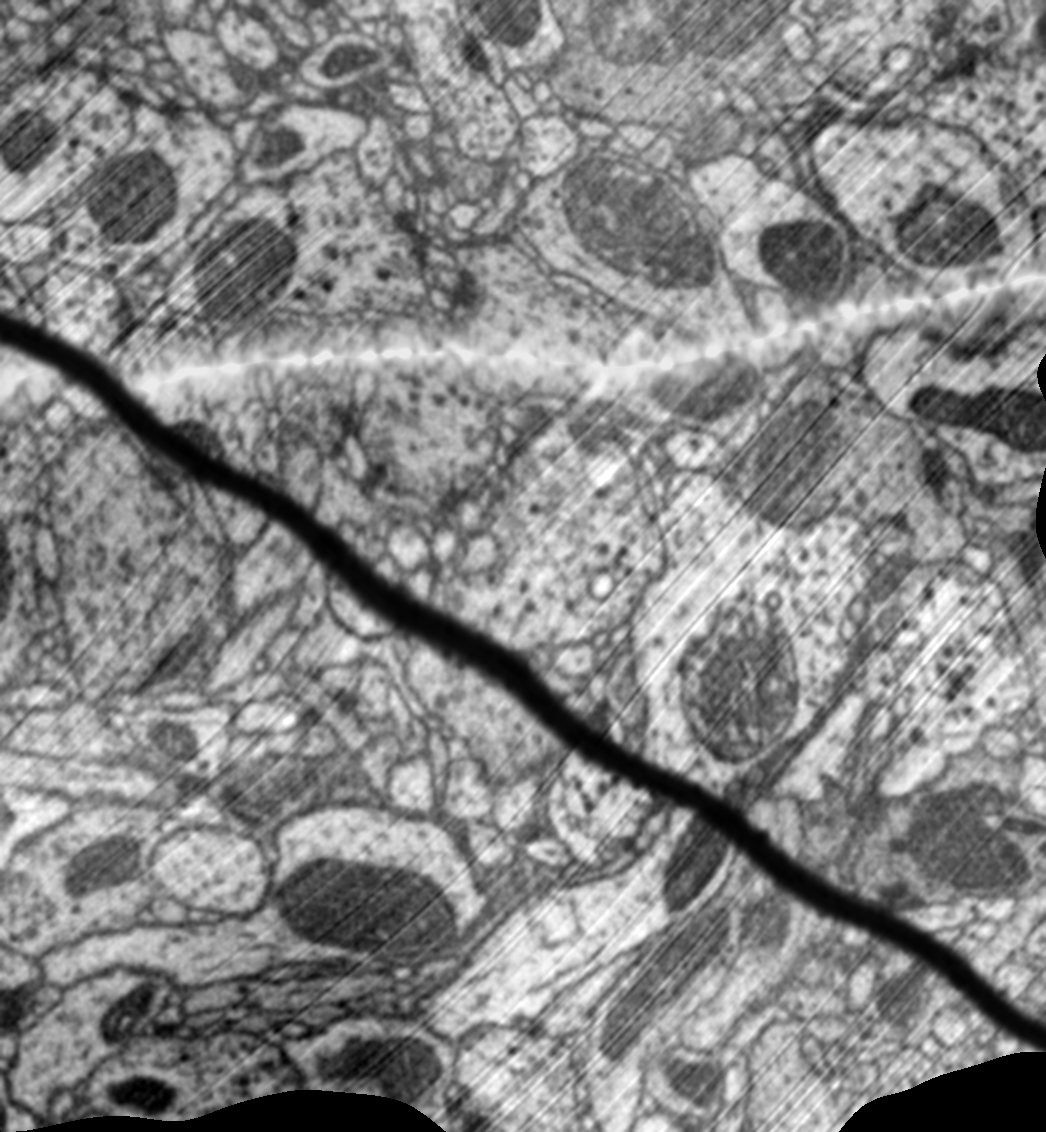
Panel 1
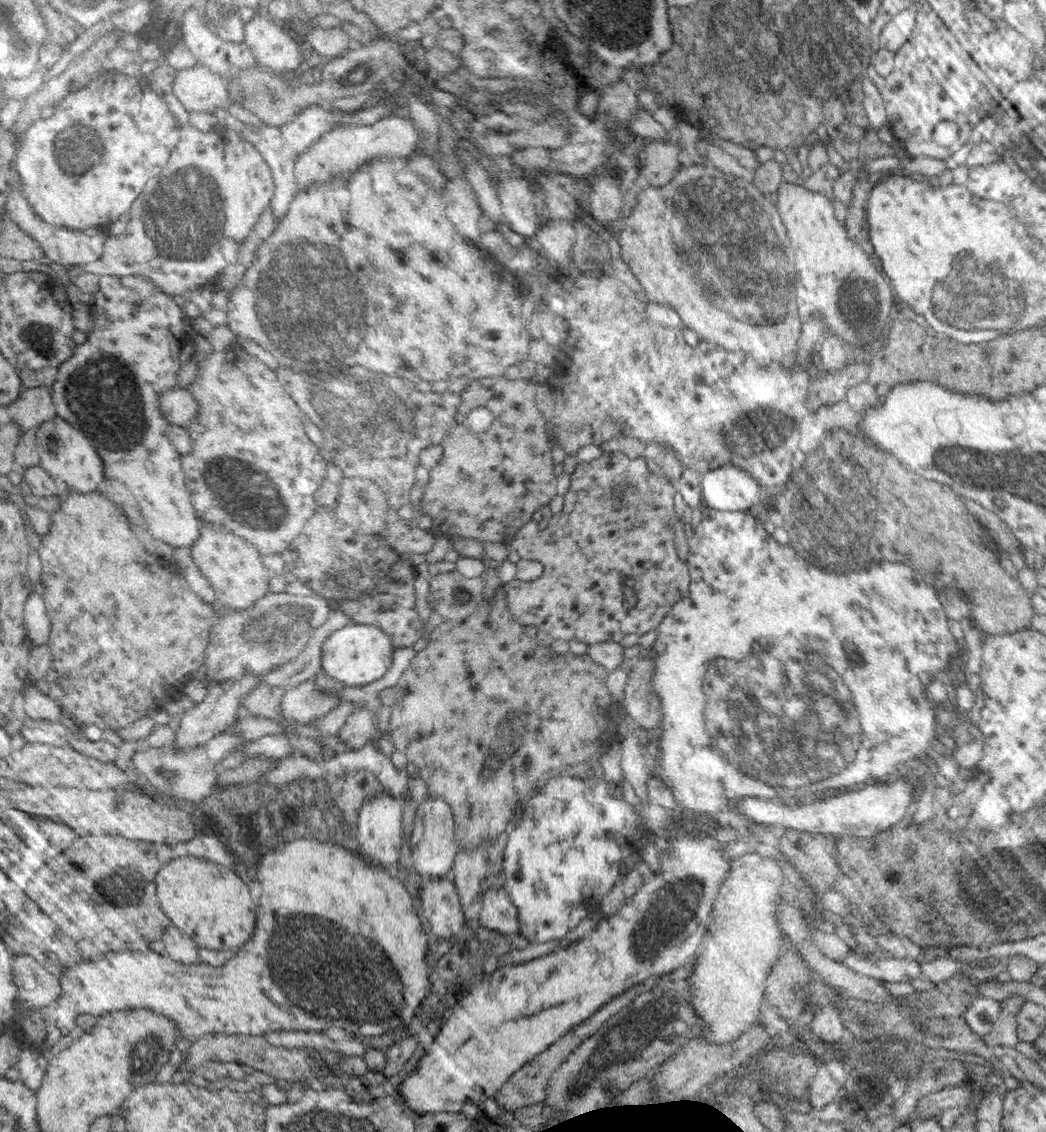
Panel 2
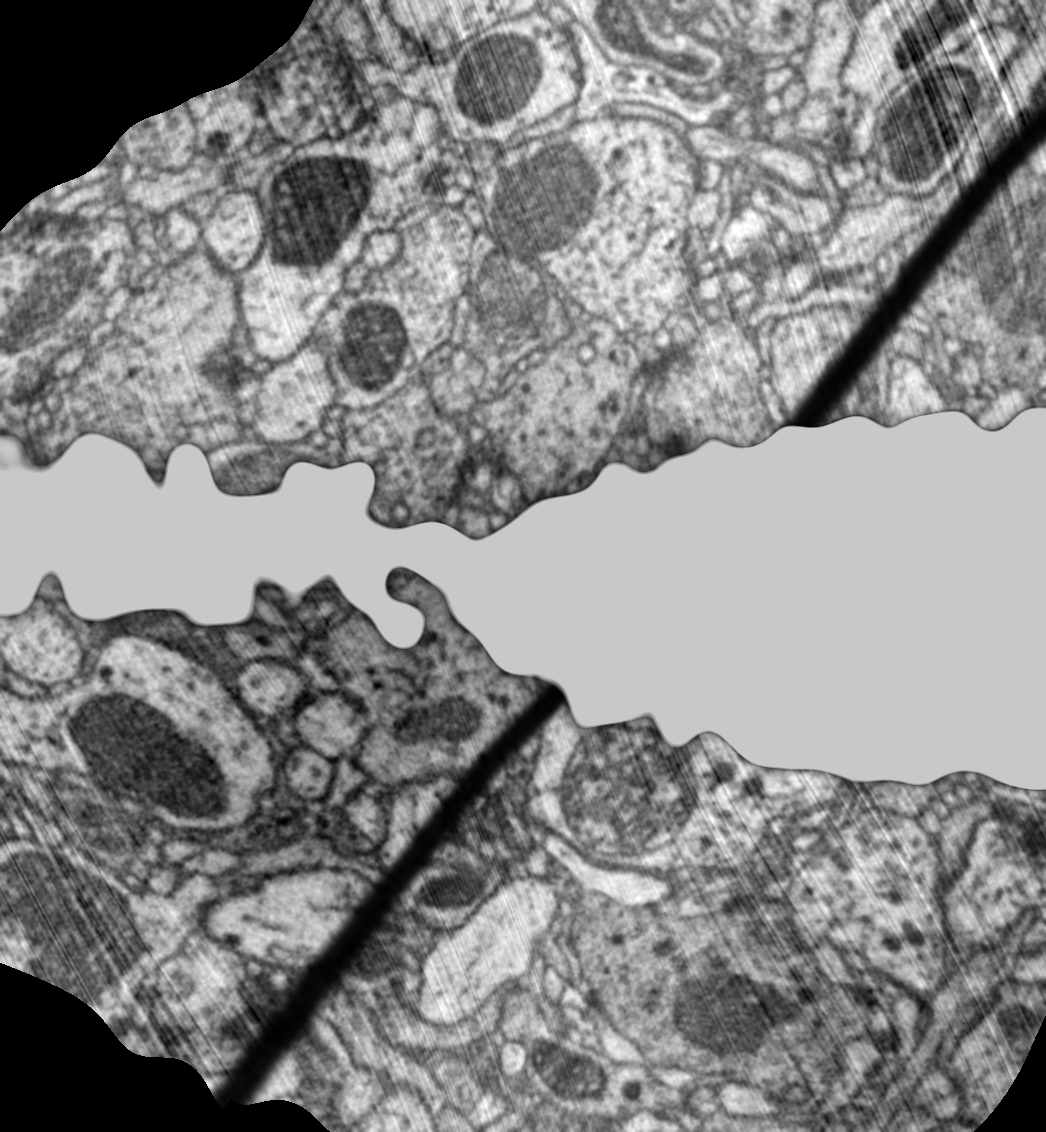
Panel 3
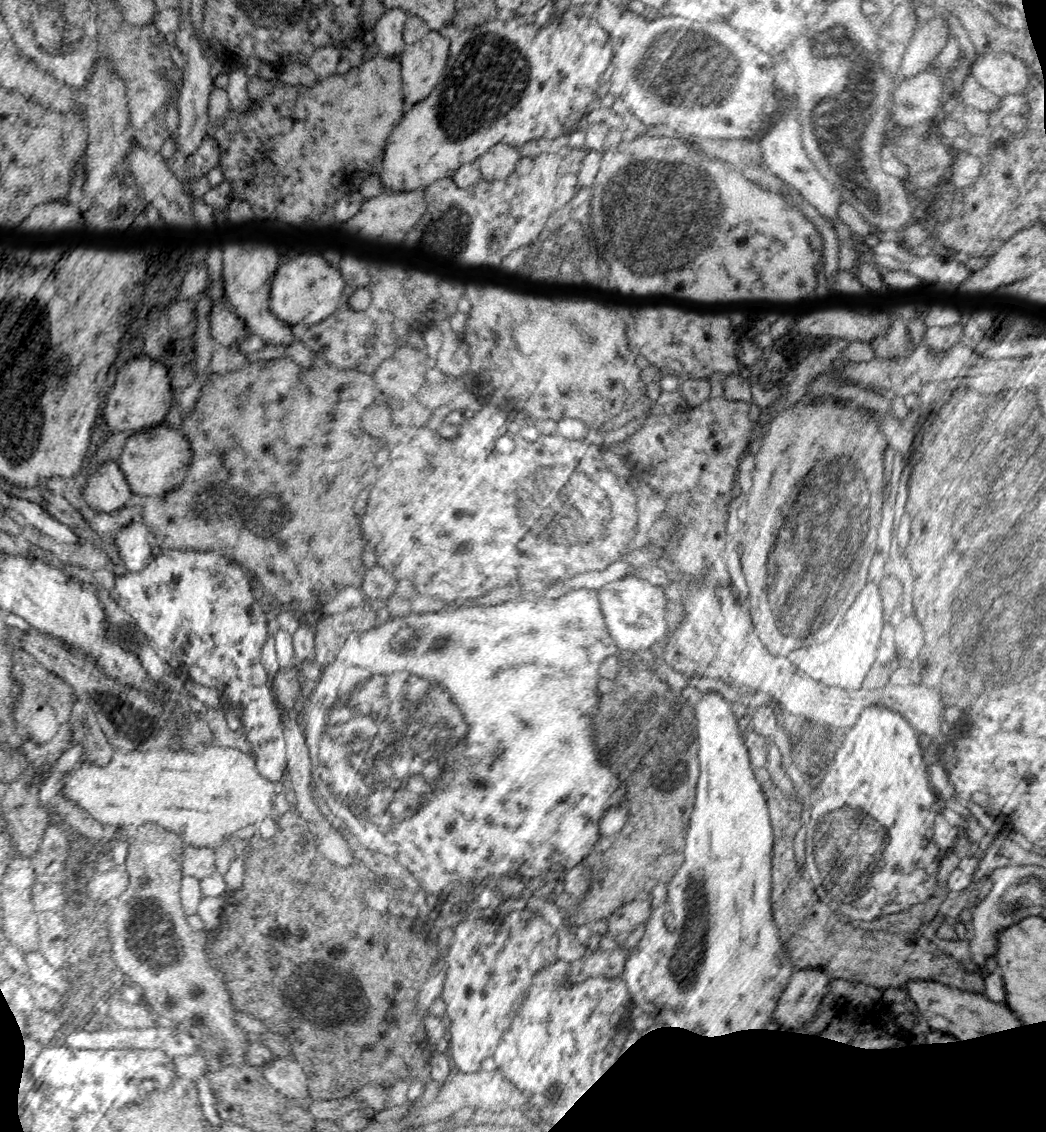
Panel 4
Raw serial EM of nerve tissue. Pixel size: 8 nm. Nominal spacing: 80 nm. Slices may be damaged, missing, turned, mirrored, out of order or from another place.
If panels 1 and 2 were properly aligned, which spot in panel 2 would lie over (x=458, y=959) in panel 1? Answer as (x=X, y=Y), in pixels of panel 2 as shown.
(x=413, y=1048)

